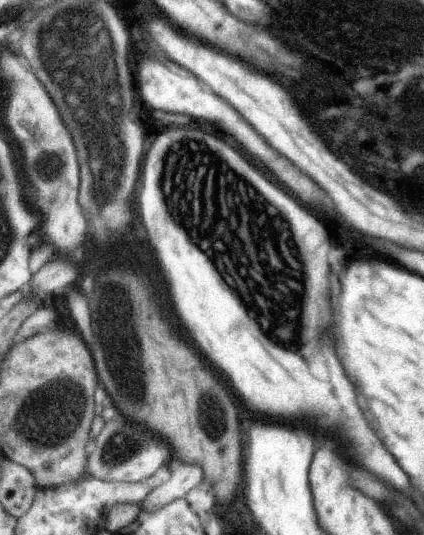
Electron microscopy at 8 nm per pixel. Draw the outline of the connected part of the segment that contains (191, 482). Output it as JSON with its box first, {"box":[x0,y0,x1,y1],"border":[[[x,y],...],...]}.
{"box":[142,458,202,511],"border":[[[175,458],[169,462],[169,466],[171,466],[169,479],[150,490],[142,500],[142,508],[145,511],[157,510],[164,504],[183,497],[202,478],[202,470],[197,465],[188,465]]]}

